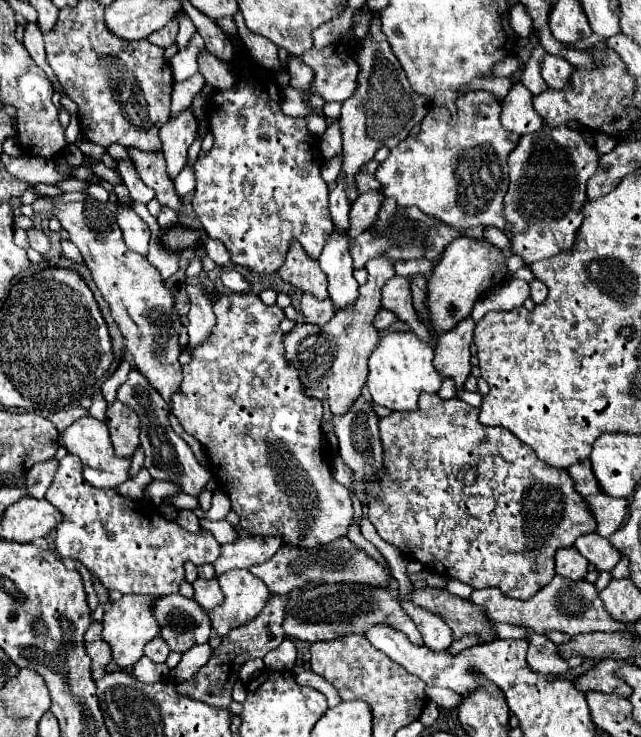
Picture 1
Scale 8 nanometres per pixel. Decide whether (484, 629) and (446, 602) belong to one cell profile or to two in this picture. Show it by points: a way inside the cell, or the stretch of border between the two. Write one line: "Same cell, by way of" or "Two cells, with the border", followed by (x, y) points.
Same cell, by way of (465, 618)

